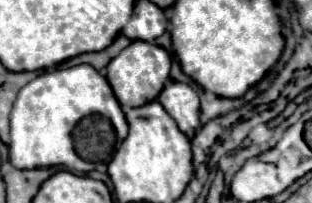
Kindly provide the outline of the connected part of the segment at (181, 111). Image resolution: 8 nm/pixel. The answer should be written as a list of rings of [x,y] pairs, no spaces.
[[[167,82],[167,86],[163,88],[163,94],[159,94],[157,98],[163,108],[171,114],[171,118],[177,122],[179,130],[193,132],[195,128],[199,128],[199,96],[197,92],[183,82]]]

